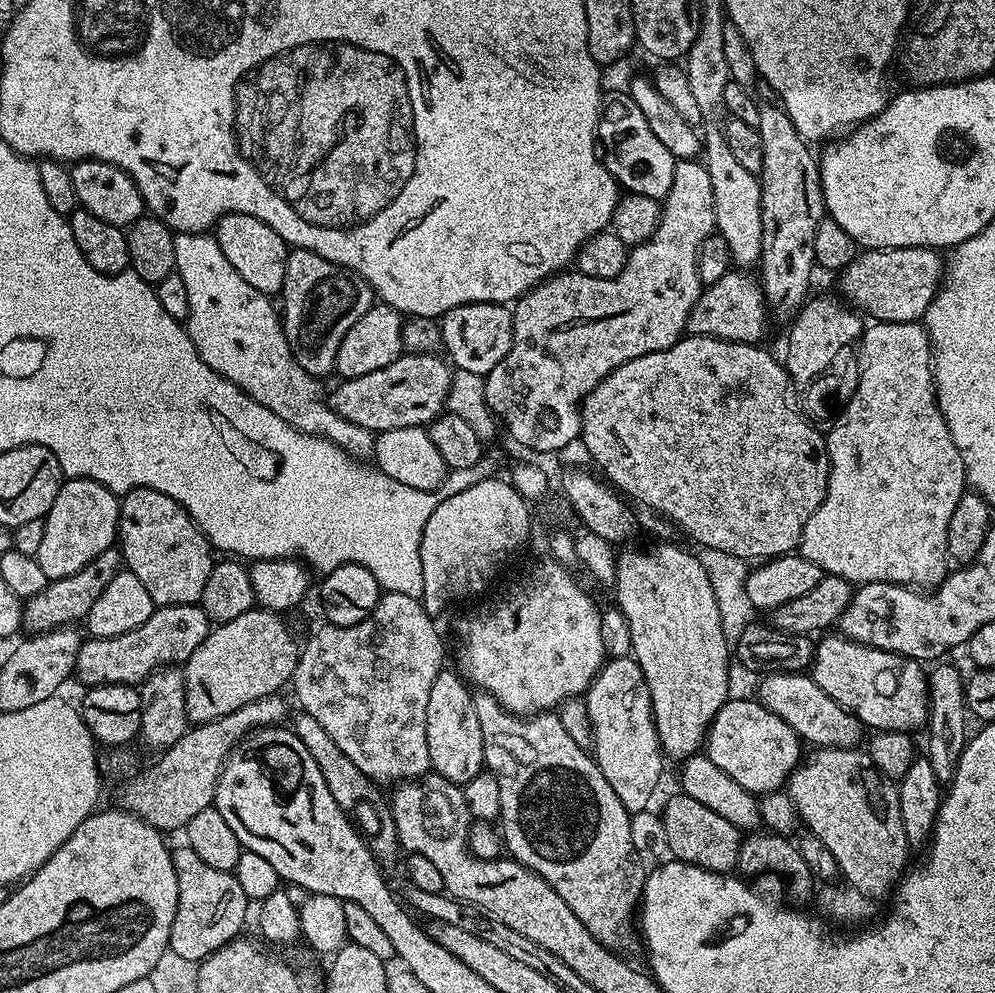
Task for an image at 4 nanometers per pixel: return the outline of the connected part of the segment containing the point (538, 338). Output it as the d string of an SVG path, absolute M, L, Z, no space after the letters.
M699 159L677 160L674 166L674 182L662 201L660 221L654 230L652 239L635 245L629 251L626 266L622 266L622 270L613 280L586 276L579 270L565 270L549 276L540 284L536 284L529 292L524 293L519 300L515 301L512 308L512 345L510 350L506 354L506 358L502 358L502 362L498 362L498 366L494 366L494 370L490 370L484 377L485 400L489 410L502 425L503 431L505 428L522 447L533 448L536 452L556 452L559 448L566 447L572 439L575 441L580 434L581 403L584 397L590 394L590 390L594 390L594 386L598 386L598 382L606 379L618 366L622 366L634 358L642 358L642 354L666 350L677 344L685 335L690 310L694 310L694 302L698 302L702 291L702 285L698 278L698 250L702 246L702 242L706 242L706 238L715 232L714 186L710 186L710 174L706 174L704 165Z

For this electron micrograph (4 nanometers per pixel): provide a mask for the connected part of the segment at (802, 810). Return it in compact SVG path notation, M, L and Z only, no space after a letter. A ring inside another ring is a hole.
M859 747L854 748L816 748L812 753L805 755L801 759L798 767L796 767L791 776L788 777L786 785L786 793L793 800L794 806L797 808L799 819L806 825L808 823L807 831L817 836L826 844L827 849L834 854L839 873L844 874L848 880L847 883L853 888L857 888L863 896L870 896L873 898L887 897L893 891L894 885L905 875L908 864L908 852L910 853L910 845L906 838L906 826L902 826L902 810L898 806L898 787L890 779L889 776L883 776L878 770L878 766L874 766L874 762L868 756L867 751L861 750Z

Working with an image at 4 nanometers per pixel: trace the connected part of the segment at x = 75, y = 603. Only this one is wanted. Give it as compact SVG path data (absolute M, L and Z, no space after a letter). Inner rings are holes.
M113 546L98 554L94 562L86 562L78 574L70 574L70 578L51 581L38 594L22 604L22 624L29 633L48 632L51 628L63 628L83 621L90 614L90 606L98 602L102 590L106 590L106 582L121 571L122 557L119 547Z

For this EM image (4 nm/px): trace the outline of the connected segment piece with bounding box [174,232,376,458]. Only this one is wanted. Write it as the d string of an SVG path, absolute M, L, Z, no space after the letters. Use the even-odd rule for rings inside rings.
M177 232L174 235L174 262L176 273L186 282L186 295L190 297L190 310L186 327L190 338L194 342L194 350L222 378L234 382L254 402L266 406L266 410L274 410L282 422L294 426L299 432L305 432L311 436L324 436L330 442L334 442L348 456L353 458L371 457L372 447L376 436L370 430L362 426L354 426L354 422L346 422L338 413L333 412L331 403L326 399L326 392L320 389L321 381L302 366L294 358L294 354L288 345L288 339L282 327L282 316L272 305L273 301L266 294L254 290L238 270L222 254L222 246L218 246L215 235L208 232Z

